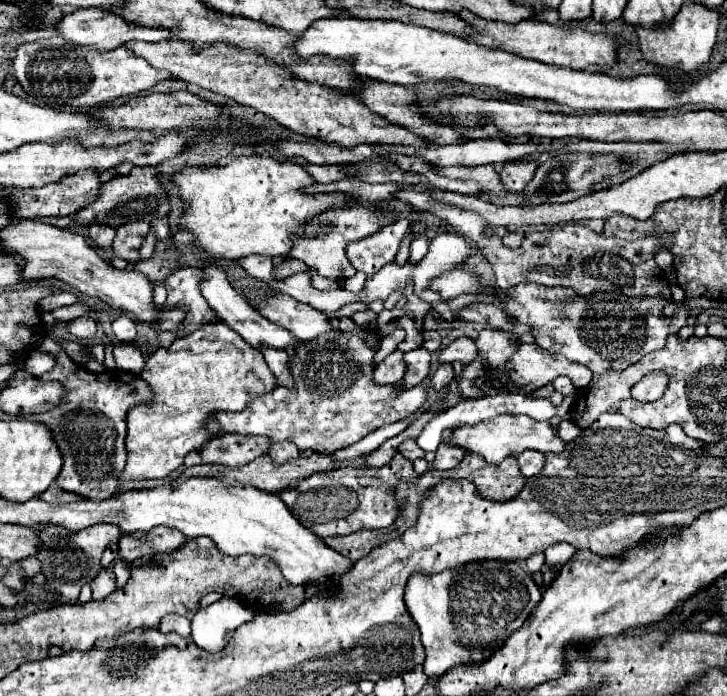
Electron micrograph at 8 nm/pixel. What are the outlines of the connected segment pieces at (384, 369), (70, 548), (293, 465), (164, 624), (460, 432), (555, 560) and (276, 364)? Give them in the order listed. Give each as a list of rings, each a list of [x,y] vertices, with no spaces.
[[[394,350],[388,358],[384,358],[376,368],[374,368],[374,382],[376,384],[396,384],[404,378],[406,364],[402,358],[400,350]]]
[[[94,524],[80,532],[68,532],[60,526],[44,526],[36,528],[42,540],[42,550],[38,554],[38,560],[44,566],[46,572],[46,584],[60,592],[66,602],[76,604],[80,590],[84,584],[92,582],[100,572],[100,558],[108,544],[116,544],[122,538],[122,530],[112,524]]]
[[[314,452],[310,458],[300,456],[296,460],[292,458],[276,466],[272,458],[266,454],[264,458],[256,458],[252,460],[252,464],[246,464],[240,470],[228,470],[226,466],[206,466],[206,464],[200,468],[204,470],[204,474],[210,474],[210,476],[220,474],[222,478],[226,476],[228,480],[236,480],[236,482],[252,482],[258,488],[278,494],[286,488],[296,486],[296,480],[308,478],[314,472],[326,472],[326,470],[336,468],[336,462],[328,454]]]
[[[168,614],[168,616],[164,616],[164,618],[160,620],[158,630],[164,632],[164,634],[176,632],[176,634],[188,638],[188,636],[190,636],[190,620],[184,618],[184,616],[180,616],[180,614]]]
[[[496,416],[496,418],[482,420],[476,426],[460,426],[454,430],[448,444],[460,446],[466,452],[474,452],[486,458],[488,464],[500,464],[504,458],[518,456],[524,450],[538,450],[542,454],[564,450],[564,442],[560,440],[560,436],[554,434],[548,422],[536,422],[528,416]]]
[[[560,542],[560,544],[552,544],[550,548],[546,548],[546,562],[550,566],[564,566],[572,556],[574,556],[576,548],[572,544]]]
[[[260,346],[260,352],[264,354],[264,360],[270,366],[272,374],[276,376],[278,384],[292,388],[294,380],[292,380],[292,374],[288,370],[288,356],[286,356],[286,352],[284,350],[272,350],[270,346]]]

